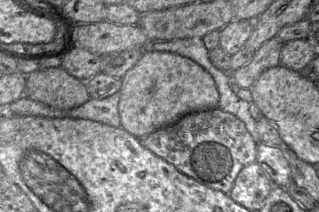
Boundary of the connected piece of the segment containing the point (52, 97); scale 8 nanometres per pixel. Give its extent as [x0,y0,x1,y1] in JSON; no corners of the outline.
[25,67,91,110]

